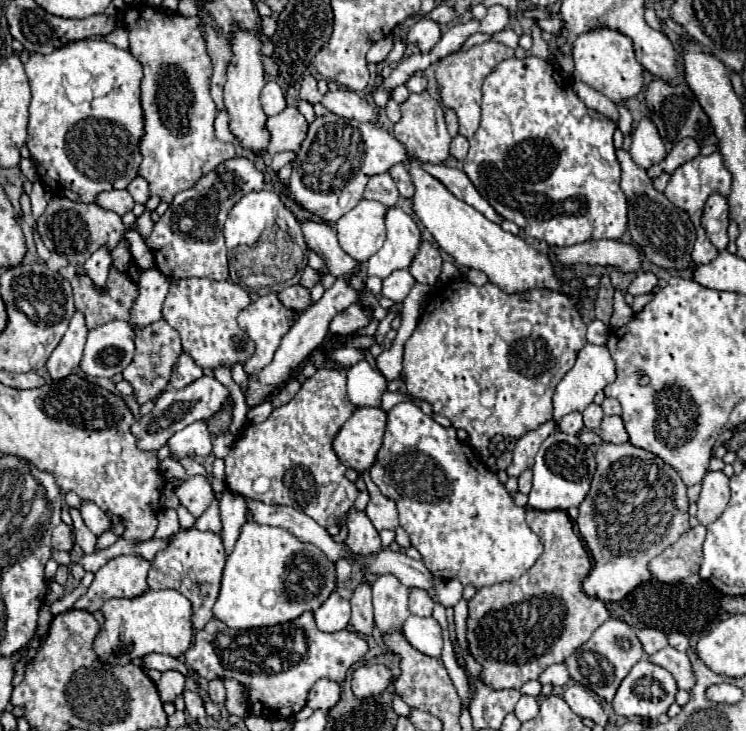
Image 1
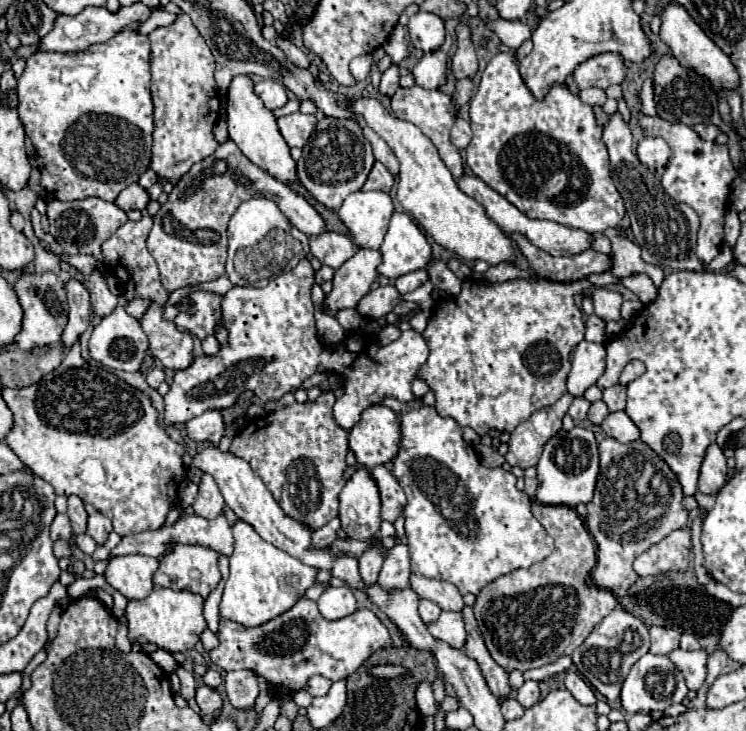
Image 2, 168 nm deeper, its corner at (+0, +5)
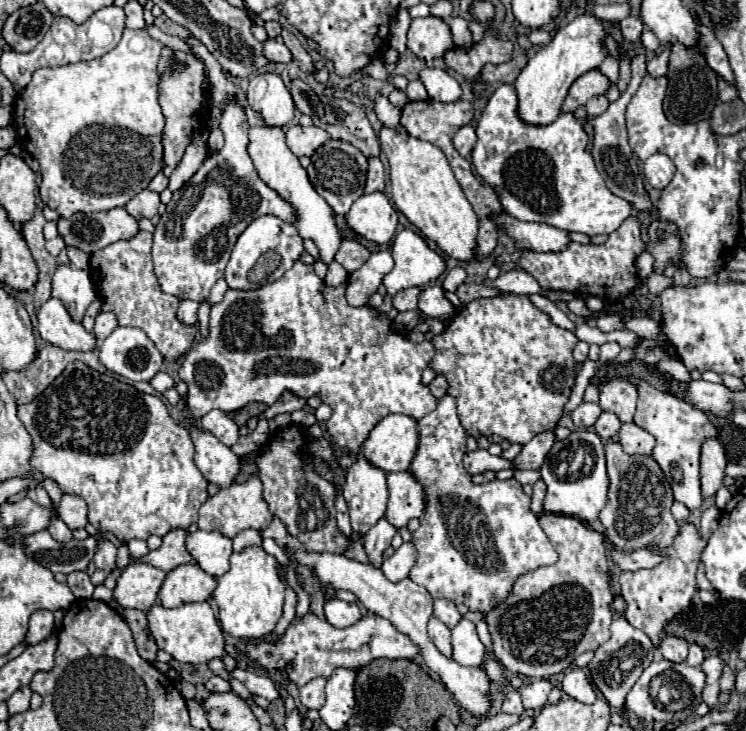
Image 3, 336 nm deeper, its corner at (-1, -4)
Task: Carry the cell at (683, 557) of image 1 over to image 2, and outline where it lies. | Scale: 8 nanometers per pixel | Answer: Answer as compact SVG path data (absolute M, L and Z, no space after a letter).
M677 529L657 545L651 545L633 561L633 569L641 577L655 577L661 573L683 571L691 557L691 533Z

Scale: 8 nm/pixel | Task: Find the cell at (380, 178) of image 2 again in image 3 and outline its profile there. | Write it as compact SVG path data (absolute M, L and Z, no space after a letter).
M370 158L370 168L368 168L368 180L366 180L366 194L372 192L384 192L386 186L386 178L384 178L384 166L380 162L380 158Z

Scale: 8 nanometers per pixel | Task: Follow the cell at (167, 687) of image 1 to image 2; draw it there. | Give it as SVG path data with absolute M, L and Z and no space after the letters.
M157 649L155 653L151 653L151 659L167 673L173 673L177 667L177 661L173 659L173 655L169 651L163 651L163 649Z

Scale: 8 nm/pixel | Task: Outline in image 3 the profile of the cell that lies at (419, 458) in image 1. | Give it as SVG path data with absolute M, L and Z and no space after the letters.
M448 394L438 402L436 410L430 412L428 416L420 418L418 420L418 448L416 448L416 456L410 464L410 474L422 484L424 488L424 500L426 500L426 508L424 508L424 514L420 516L420 528L412 534L412 544L416 546L418 550L418 560L410 572L410 580L414 580L418 586L424 586L432 598L446 598L446 600L454 600L456 604L464 604L468 606L470 610L478 610L482 614L486 614L488 610L492 610L492 606L496 606L496 602L502 602L510 588L512 588L512 582L516 578L520 578L522 574L530 572L530 570L536 570L540 566L550 566L550 564L556 564L558 562L558 554L554 550L554 546L550 544L548 536L544 534L544 530L540 528L538 524L538 516L530 510L530 496L526 496L522 492L522 486L512 478L512 480L494 480L494 482L486 482L486 484L474 484L472 482L472 476L466 472L464 464L462 464L462 458L466 454L466 434L464 434L464 428L460 426L458 418L456 418L456 402L452 402L452 398L448 398Z

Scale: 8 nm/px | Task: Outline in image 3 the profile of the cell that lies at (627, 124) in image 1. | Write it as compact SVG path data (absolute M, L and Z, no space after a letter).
M607 57L600 65L599 69L612 83L617 83L619 77L619 63L617 60Z

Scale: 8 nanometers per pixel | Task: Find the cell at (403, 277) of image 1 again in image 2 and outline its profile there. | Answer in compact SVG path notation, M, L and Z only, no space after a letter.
M419 269L419 271L413 271L413 273L407 273L403 277L399 277L395 281L395 287L399 289L399 293L409 293L409 291L415 291L417 287L421 287L425 281L427 281L427 271L425 269Z

